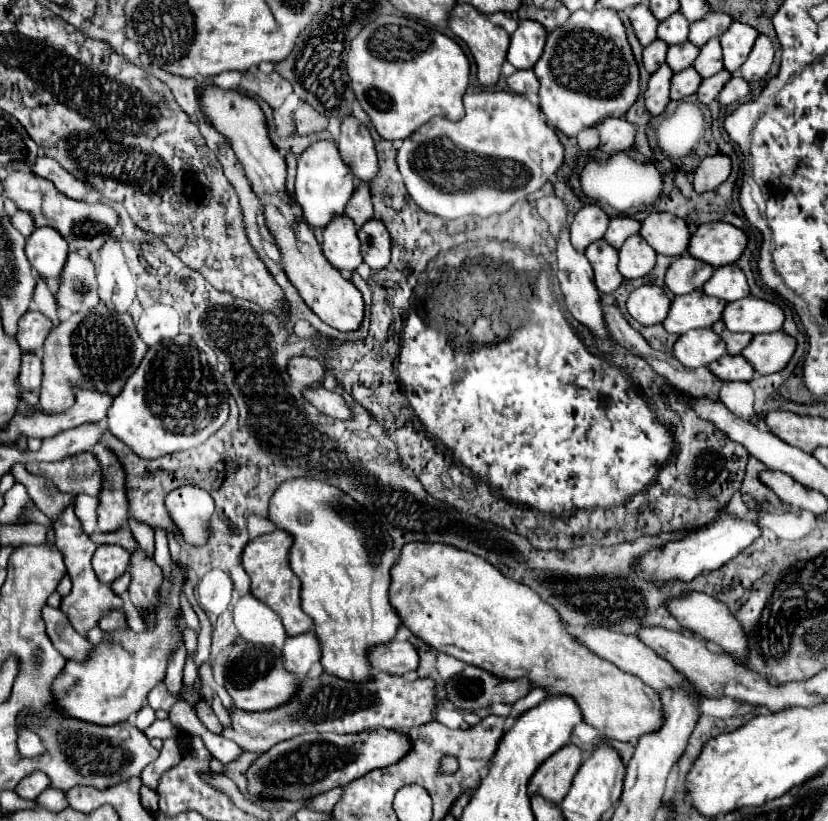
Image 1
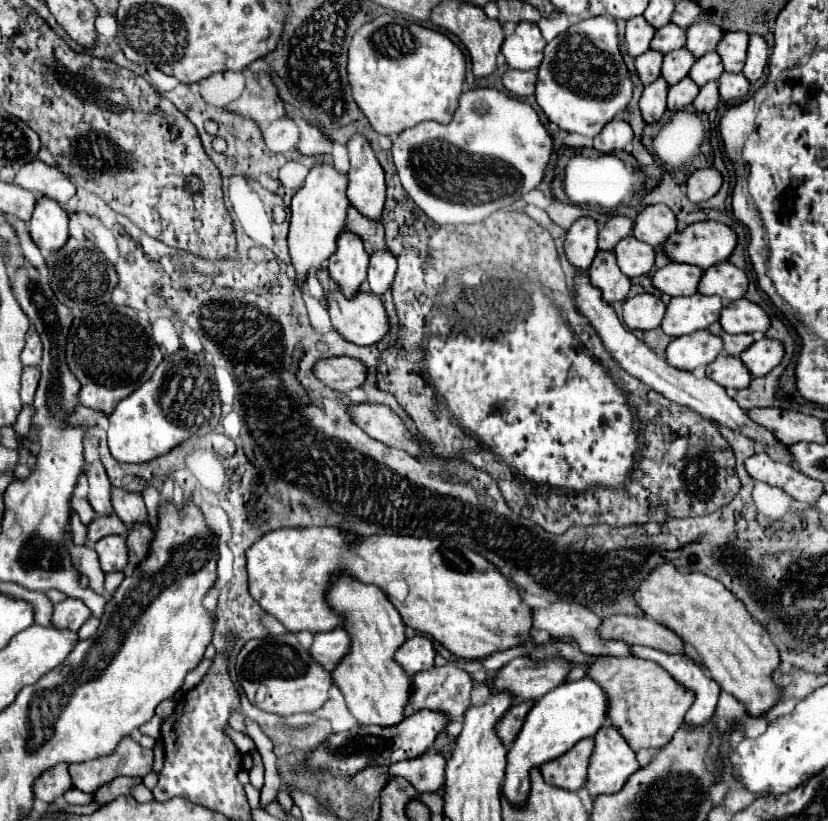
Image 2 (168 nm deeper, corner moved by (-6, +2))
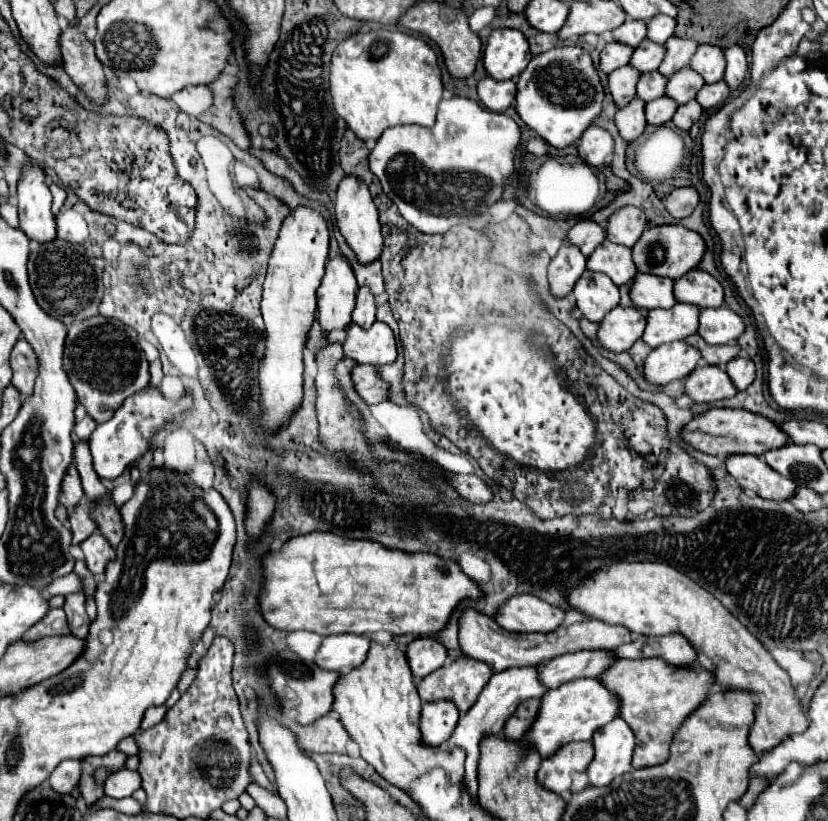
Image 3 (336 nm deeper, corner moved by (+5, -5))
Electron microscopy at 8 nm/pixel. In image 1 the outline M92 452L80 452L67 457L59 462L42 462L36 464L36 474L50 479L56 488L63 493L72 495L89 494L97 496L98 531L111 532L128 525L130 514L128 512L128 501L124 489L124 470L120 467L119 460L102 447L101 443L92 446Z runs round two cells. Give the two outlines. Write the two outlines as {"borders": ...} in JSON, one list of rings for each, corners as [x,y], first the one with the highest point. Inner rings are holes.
{"borders":[[[[101,443],[92,446],[100,466],[101,485],[97,494],[98,531],[111,532],[128,525],[130,514],[124,489],[124,470],[119,460],[102,447]]],[[[80,452],[59,462],[36,464],[36,474],[50,479],[56,488],[72,495],[97,496],[100,491],[100,466],[92,452]]]]}

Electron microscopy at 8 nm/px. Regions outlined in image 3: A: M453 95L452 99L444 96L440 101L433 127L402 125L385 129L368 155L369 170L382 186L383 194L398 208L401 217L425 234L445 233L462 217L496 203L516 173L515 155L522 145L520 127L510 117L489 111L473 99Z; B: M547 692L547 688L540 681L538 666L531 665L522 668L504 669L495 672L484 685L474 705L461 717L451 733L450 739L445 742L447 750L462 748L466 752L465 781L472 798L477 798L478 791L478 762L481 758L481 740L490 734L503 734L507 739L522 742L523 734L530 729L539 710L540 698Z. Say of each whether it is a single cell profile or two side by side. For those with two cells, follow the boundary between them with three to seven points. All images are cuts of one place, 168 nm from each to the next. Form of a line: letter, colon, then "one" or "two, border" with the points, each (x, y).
A: one
B: two, border (539, 699), (537, 697), (530, 697), (524, 700), (506, 720), (502, 729), (503, 733)

